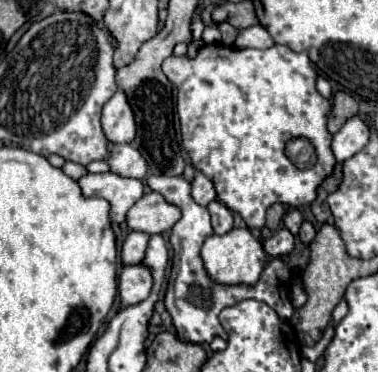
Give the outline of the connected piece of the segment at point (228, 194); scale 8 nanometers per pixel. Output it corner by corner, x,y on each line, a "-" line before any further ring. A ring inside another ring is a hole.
207,44
193,60
187,56
169,56
163,64
163,72
178,89
177,114
181,120
182,145
193,168
213,182
217,198
229,210
241,214
249,228
263,228
265,212
275,202
303,206
315,200
317,186
333,174
337,160
329,148
331,138
327,132
331,104
315,88
317,72
307,52
293,52
281,44
265,50
237,50
223,44
-
297,136
311,140
317,150
317,162
309,170
295,168
285,156
285,144

